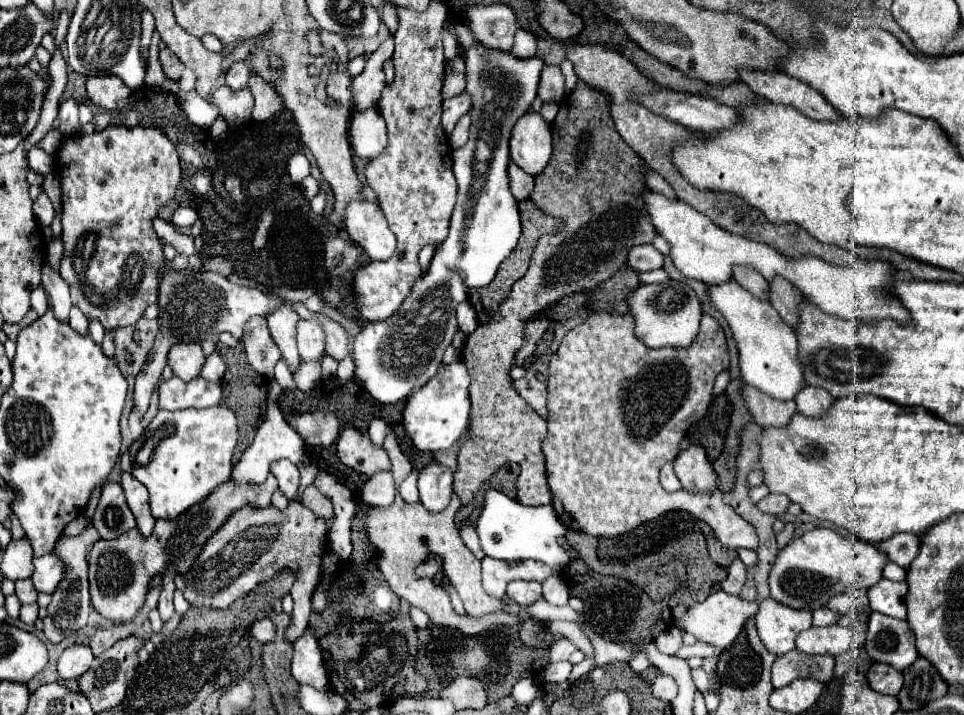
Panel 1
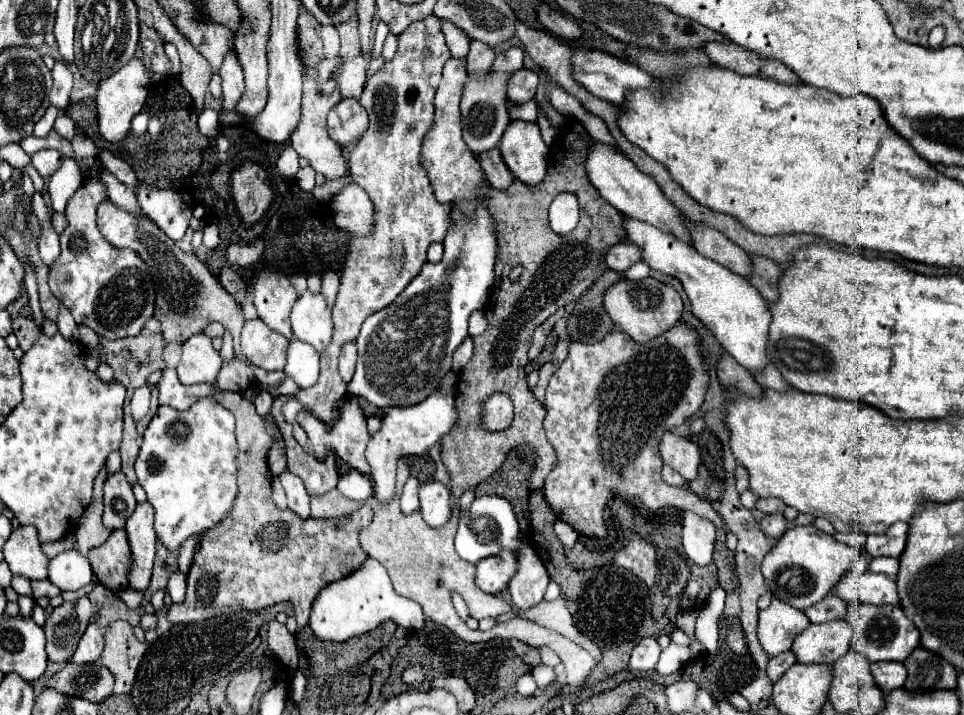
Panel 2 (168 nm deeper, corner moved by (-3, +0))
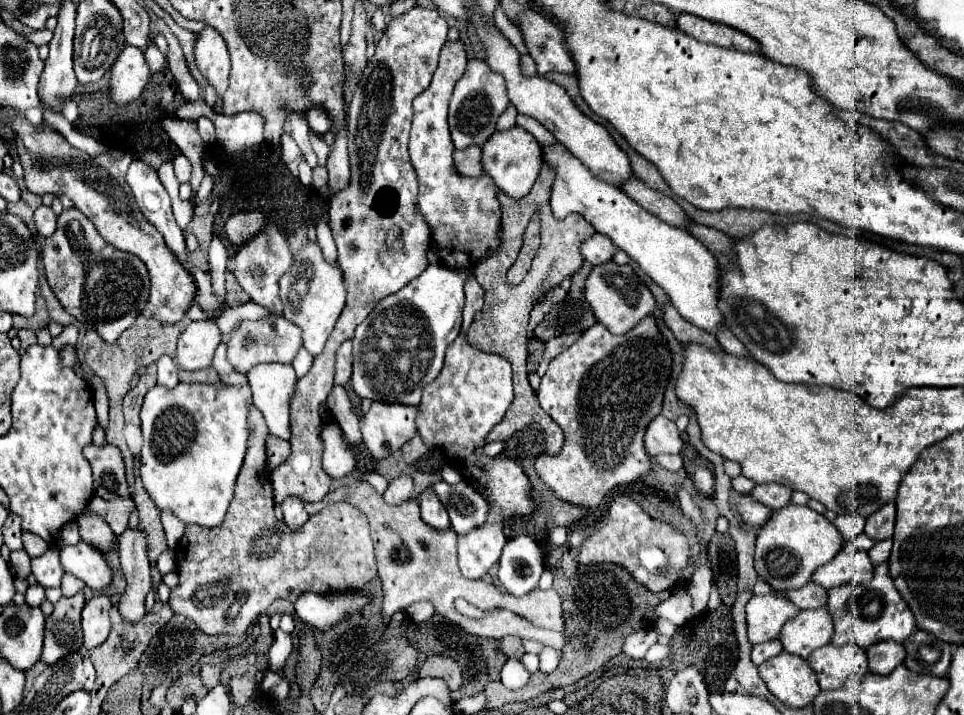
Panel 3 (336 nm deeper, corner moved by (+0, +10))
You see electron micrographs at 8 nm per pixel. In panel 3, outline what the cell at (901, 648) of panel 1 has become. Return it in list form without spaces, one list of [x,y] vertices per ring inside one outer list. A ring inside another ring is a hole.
[[[875,565],[877,573],[869,585],[841,585],[837,589],[827,591],[829,601],[827,609],[833,617],[835,633],[833,633],[833,645],[847,645],[855,643],[863,649],[869,645],[875,645],[879,641],[897,641],[905,643],[911,633],[915,631],[915,617],[903,597],[897,593],[891,577],[889,577],[889,567],[887,565]]]

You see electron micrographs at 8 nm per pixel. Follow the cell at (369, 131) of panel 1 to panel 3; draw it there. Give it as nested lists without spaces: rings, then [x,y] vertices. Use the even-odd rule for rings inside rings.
[[[317,105],[317,107],[309,109],[307,113],[309,113],[309,129],[311,131],[323,135],[323,133],[327,133],[331,129],[331,117],[329,117],[329,113],[327,113],[325,107]]]

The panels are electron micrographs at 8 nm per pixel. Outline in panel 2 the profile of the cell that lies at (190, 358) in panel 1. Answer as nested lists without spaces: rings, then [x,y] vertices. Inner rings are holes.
[[[198,333],[184,341],[182,357],[176,367],[178,377],[184,385],[194,383],[214,383],[222,367],[220,353],[212,347],[212,339],[204,333]]]

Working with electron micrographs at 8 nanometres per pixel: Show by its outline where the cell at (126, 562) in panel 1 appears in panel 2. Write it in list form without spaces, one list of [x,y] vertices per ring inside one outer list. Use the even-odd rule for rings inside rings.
[[[114,529],[114,533],[100,547],[88,551],[88,559],[96,577],[110,591],[128,587],[130,551],[124,529]]]

